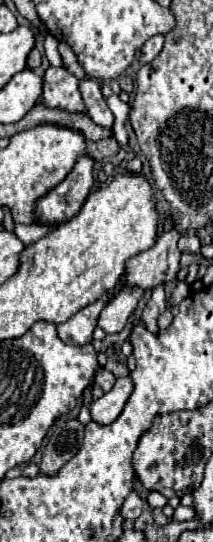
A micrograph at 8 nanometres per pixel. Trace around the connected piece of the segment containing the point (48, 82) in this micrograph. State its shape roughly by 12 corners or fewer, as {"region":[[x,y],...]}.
{"region":[[61,66],[45,70],[41,102],[87,114],[79,80]]}

